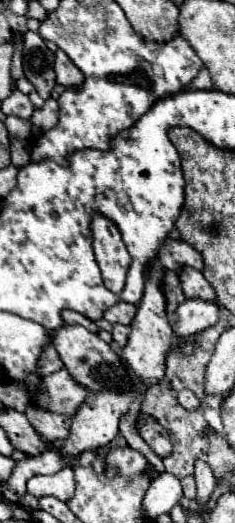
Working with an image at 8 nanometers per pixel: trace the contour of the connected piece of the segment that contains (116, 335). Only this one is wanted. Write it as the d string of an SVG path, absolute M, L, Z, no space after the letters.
M114 324L114 330L112 330L112 338L114 342L124 348L126 342L128 342L128 334L130 334L130 326L124 326L124 324Z

